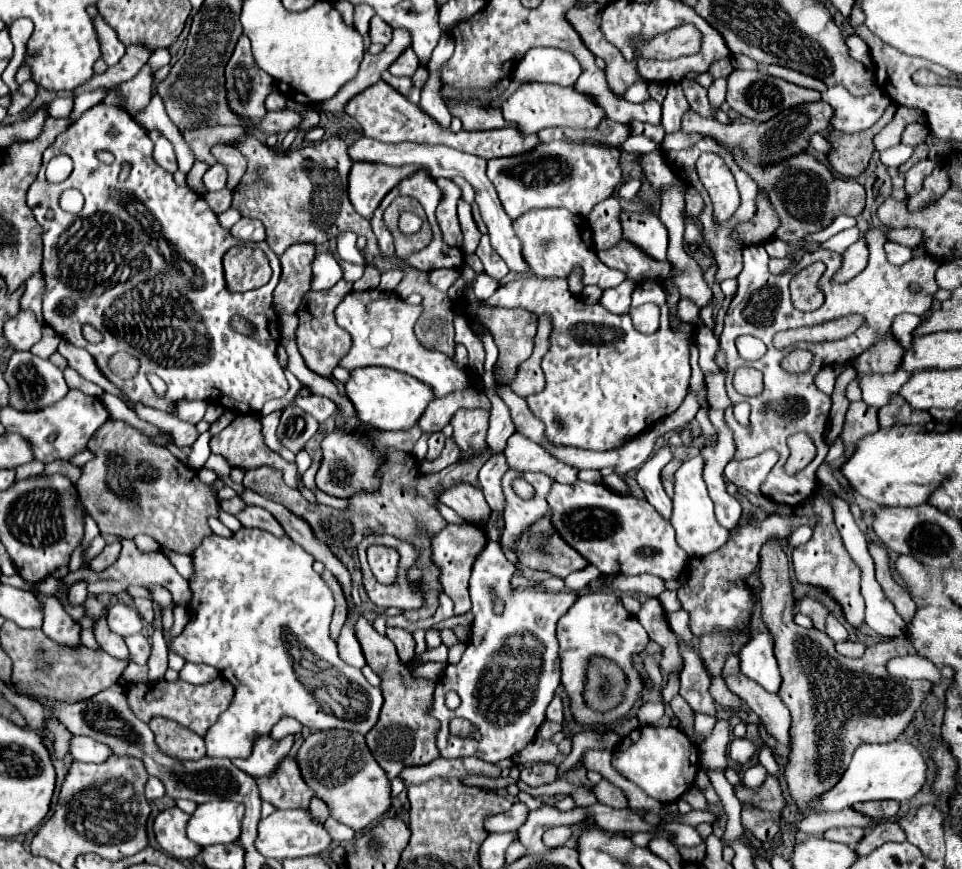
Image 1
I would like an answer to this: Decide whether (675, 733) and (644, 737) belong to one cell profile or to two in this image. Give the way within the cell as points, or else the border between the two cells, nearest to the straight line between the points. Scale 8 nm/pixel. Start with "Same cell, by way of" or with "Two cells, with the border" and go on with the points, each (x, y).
Same cell, by way of (649, 742)

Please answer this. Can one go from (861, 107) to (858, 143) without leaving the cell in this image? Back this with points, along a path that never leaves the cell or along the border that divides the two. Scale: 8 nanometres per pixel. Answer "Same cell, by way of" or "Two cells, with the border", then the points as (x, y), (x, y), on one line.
Two cells, with the border (835, 129), (846, 134), (855, 134), (870, 129), (882, 117), (882, 114), (886, 111), (886, 108), (892, 104)

